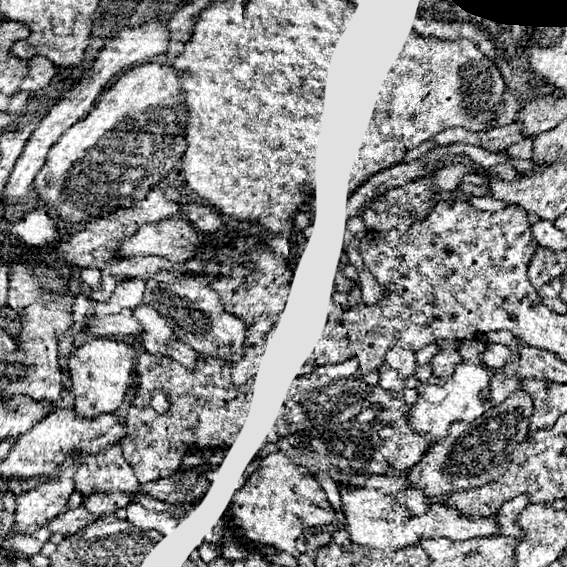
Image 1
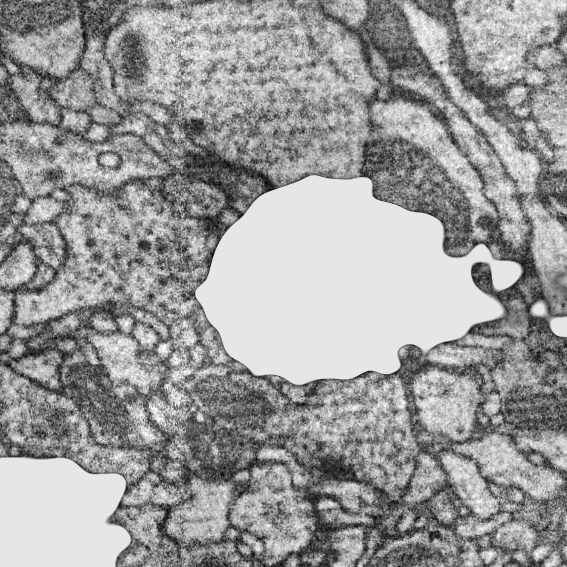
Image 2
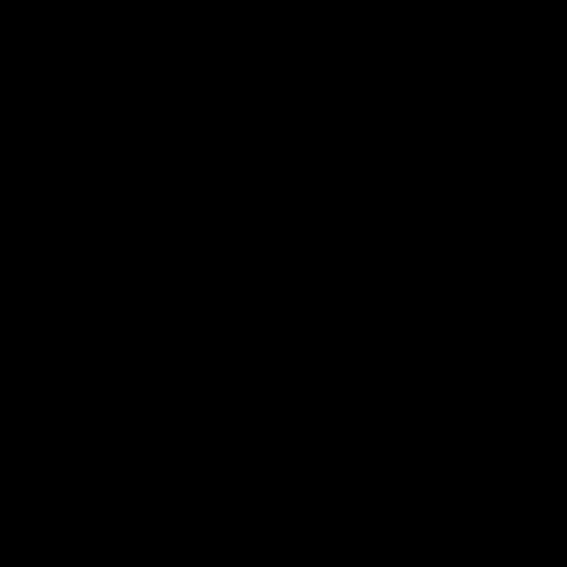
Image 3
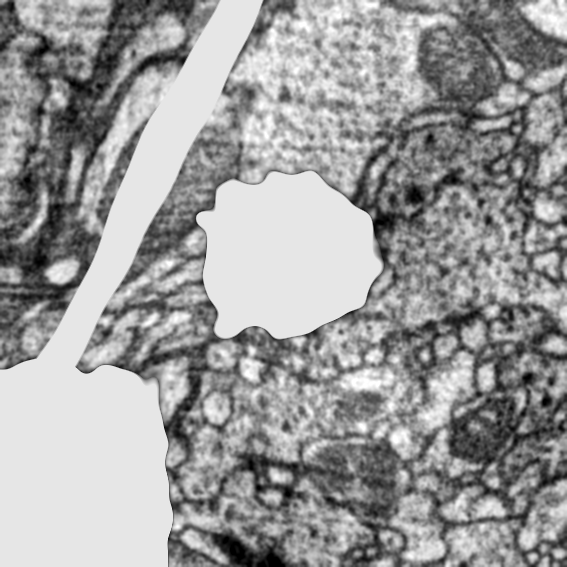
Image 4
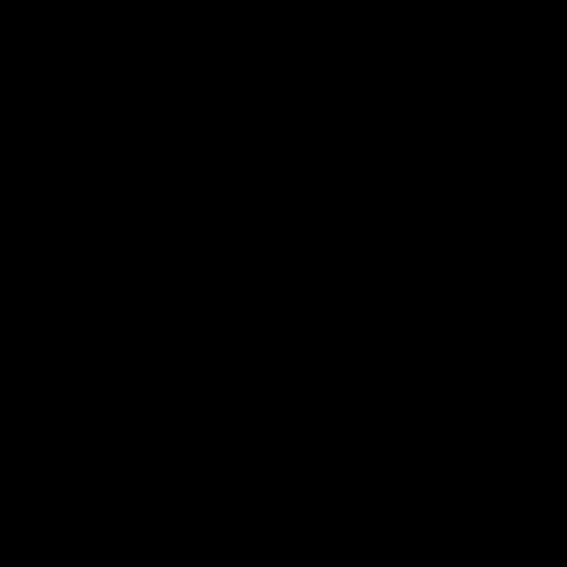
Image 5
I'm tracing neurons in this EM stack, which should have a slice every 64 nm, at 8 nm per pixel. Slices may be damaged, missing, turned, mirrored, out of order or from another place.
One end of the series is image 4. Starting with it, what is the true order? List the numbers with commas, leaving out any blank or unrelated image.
4, 1, 2

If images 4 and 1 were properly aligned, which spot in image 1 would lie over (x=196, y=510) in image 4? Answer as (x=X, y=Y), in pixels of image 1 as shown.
(x=147, y=489)

